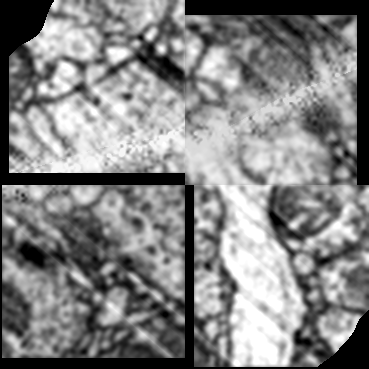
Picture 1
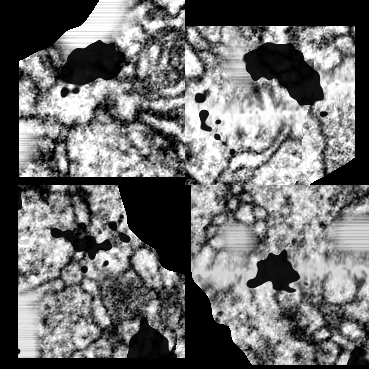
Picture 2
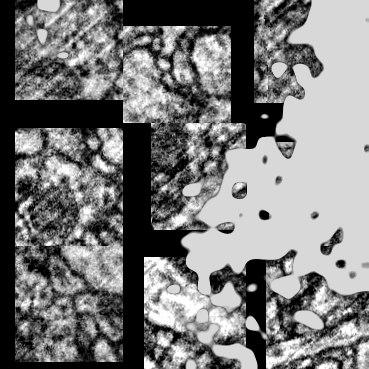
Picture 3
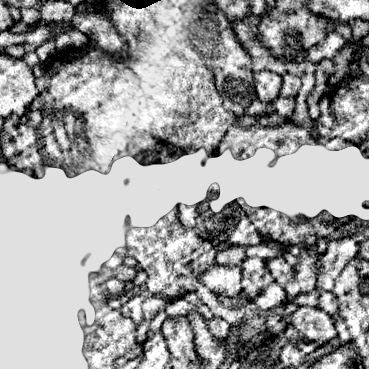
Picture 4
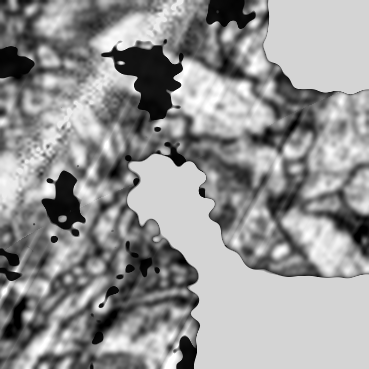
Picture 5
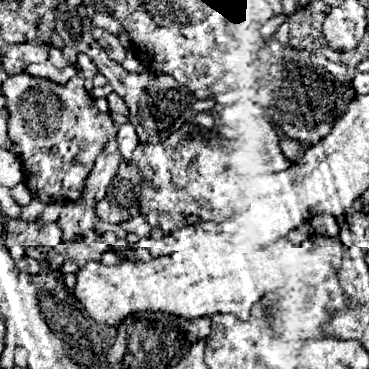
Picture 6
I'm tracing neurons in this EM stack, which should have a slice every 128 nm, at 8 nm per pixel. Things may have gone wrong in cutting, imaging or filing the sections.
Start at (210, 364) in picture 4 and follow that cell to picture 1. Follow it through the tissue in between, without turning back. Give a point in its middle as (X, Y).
(158, 231)

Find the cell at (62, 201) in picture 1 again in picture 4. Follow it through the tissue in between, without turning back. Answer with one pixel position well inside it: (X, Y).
(221, 281)

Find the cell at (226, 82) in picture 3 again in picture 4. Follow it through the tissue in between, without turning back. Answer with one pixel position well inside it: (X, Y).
(1, 87)

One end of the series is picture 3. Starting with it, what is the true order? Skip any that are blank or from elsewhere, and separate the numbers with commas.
3, 5, 6, 1, 2, 4

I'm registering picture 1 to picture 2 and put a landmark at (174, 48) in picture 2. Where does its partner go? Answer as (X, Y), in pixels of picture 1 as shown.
(311, 207)

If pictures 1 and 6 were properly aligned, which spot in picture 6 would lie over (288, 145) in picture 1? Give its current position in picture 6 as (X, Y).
(233, 351)

